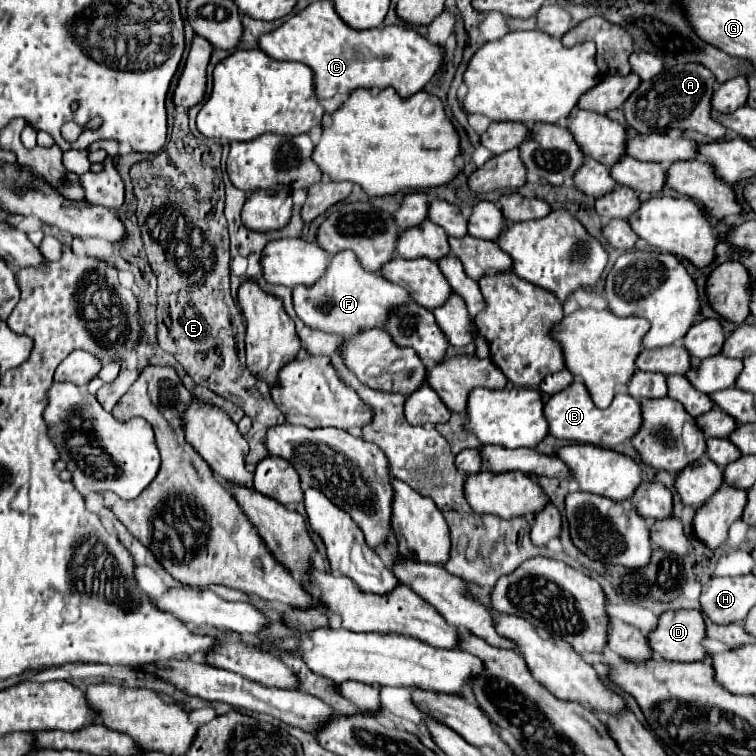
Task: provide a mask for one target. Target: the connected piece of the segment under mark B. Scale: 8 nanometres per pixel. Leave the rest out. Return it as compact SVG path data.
M574 378L574 382L568 388L550 396L550 400L544 404L544 416L548 422L548 432L552 436L562 440L582 442L582 444L608 446L608 448L614 448L630 440L630 436L634 436L634 432L640 428L642 422L640 402L636 398L632 398L626 392L618 392L612 404L606 410L600 410L590 400L590 394L586 392L586 386L582 384L580 378Z

